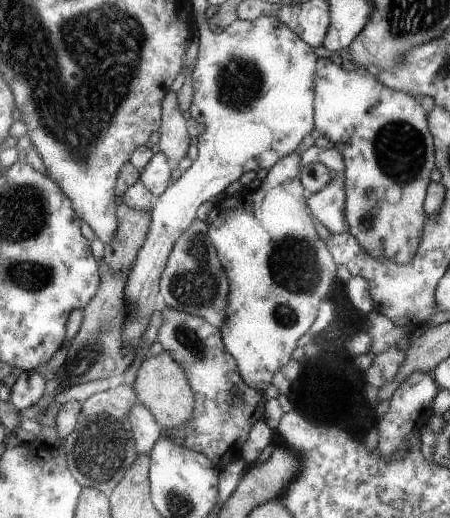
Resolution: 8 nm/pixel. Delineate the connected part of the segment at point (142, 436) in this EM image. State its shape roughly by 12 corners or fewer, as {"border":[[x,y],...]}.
{"border":[[136,402],[129,411],[135,450],[149,454],[163,433],[150,411]]}

